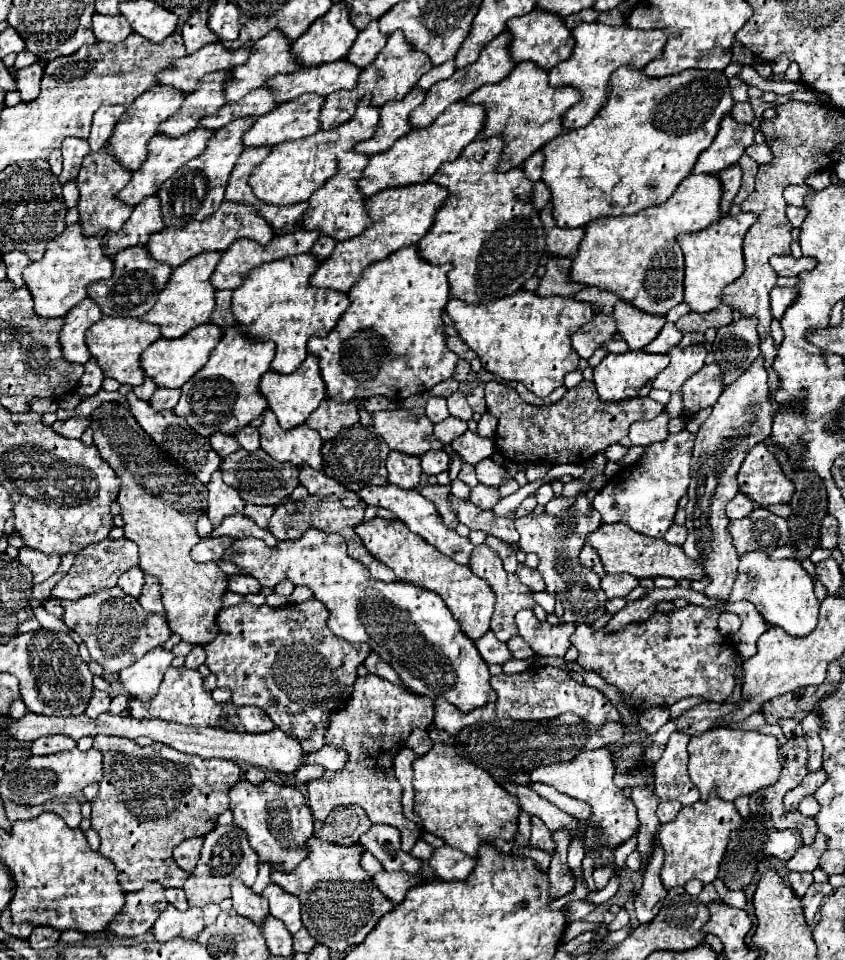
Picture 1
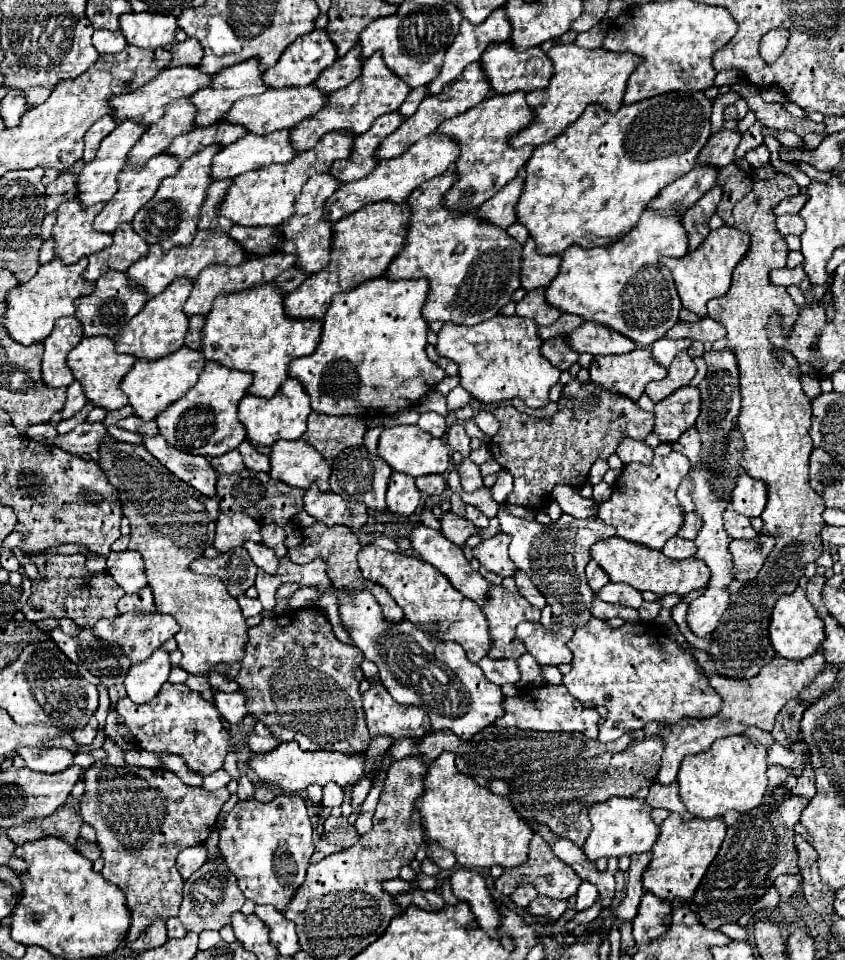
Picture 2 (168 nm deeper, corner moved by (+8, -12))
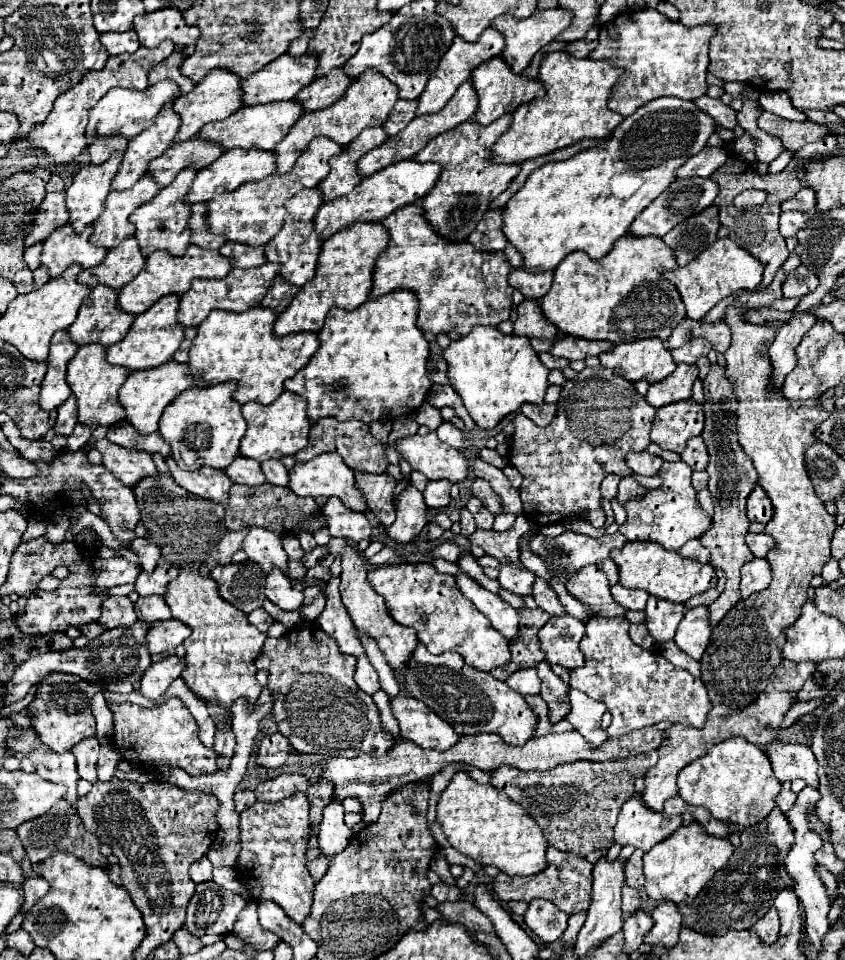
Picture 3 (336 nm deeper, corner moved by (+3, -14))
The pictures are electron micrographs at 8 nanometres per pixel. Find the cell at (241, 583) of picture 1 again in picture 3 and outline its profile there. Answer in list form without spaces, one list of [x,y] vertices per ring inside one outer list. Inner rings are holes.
[[[257,608],[249,614],[249,622],[255,624],[257,628],[261,628],[261,632],[267,632],[267,628],[273,624],[273,618],[263,608]]]

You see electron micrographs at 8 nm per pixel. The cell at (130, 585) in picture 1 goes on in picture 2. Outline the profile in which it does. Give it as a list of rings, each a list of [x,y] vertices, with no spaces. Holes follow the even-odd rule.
[[[144,586],[140,592],[126,594],[124,598],[120,598],[118,612],[120,614],[126,614],[126,612],[156,612],[154,598],[152,598],[152,588]]]

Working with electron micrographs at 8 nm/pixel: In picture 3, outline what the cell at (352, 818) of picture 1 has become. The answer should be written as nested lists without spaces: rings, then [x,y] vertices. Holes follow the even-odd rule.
[[[319,856],[319,858],[315,858],[313,862],[309,862],[309,872],[311,872],[311,876],[313,876],[315,882],[323,878],[323,874],[325,874],[325,870],[329,868],[329,862],[331,862],[331,860],[333,860],[333,856]]]

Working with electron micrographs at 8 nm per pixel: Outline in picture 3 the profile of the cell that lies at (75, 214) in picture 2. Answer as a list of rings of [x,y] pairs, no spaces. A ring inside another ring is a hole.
[[[67,222],[45,240],[41,264],[45,264],[49,268],[51,278],[61,276],[71,264],[81,264],[83,268],[93,268],[95,264],[99,264],[105,258],[107,248],[89,244],[91,232],[93,232],[93,224],[89,224],[81,234],[77,234],[77,232],[73,232],[73,226]]]

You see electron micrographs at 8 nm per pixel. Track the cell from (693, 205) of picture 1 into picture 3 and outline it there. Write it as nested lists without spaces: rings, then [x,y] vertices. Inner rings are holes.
[[[621,236],[613,250],[601,260],[589,258],[585,252],[571,252],[561,264],[555,268],[555,278],[551,290],[541,298],[541,310],[545,318],[555,324],[561,332],[571,336],[587,338],[587,340],[611,340],[615,344],[621,342],[637,342],[643,338],[659,338],[667,342],[673,328],[687,318],[685,304],[677,292],[677,288],[665,280],[663,272],[677,266],[675,252],[665,246],[659,236]]]

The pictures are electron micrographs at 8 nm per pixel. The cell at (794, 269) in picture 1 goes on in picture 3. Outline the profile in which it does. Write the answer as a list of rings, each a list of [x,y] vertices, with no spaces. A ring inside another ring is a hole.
[[[799,266],[795,268],[795,272],[791,276],[787,276],[785,284],[783,284],[783,296],[785,298],[795,298],[795,296],[805,296],[809,292],[813,292],[819,284],[817,274],[813,274],[807,266]]]

